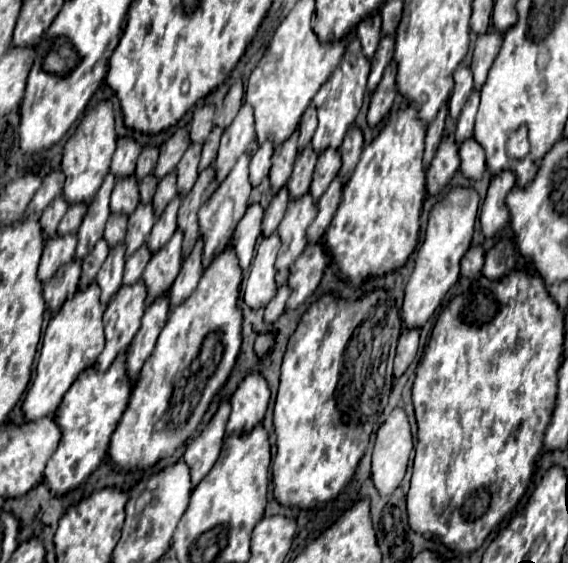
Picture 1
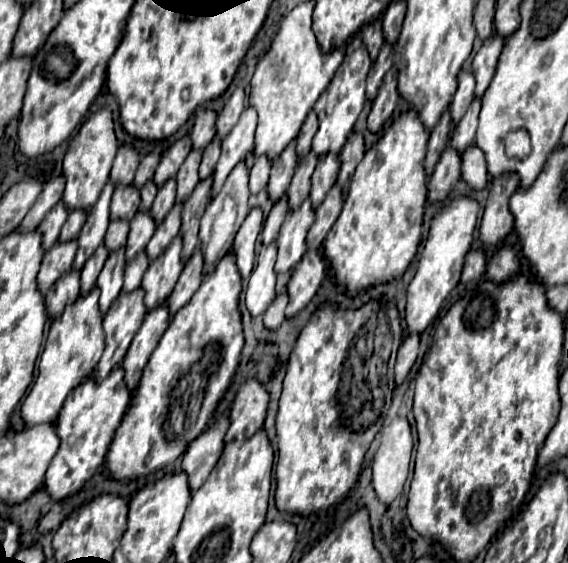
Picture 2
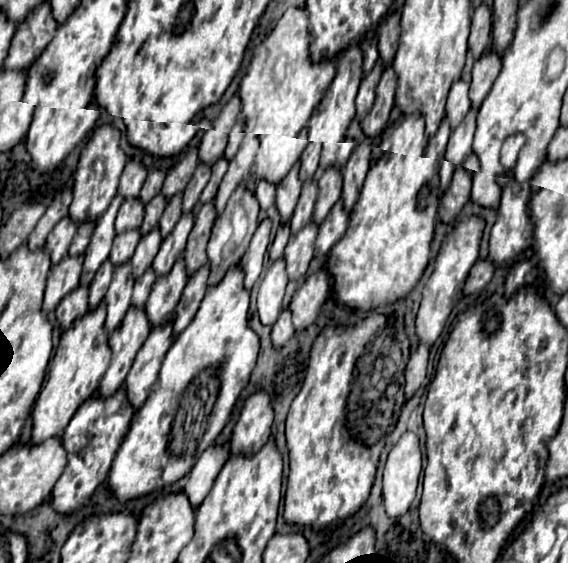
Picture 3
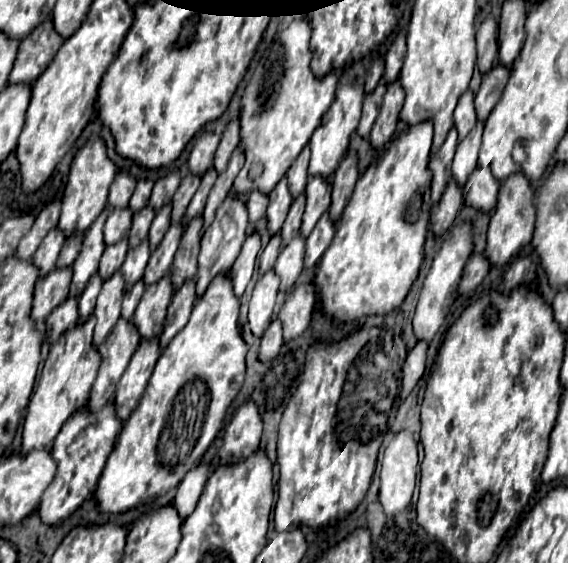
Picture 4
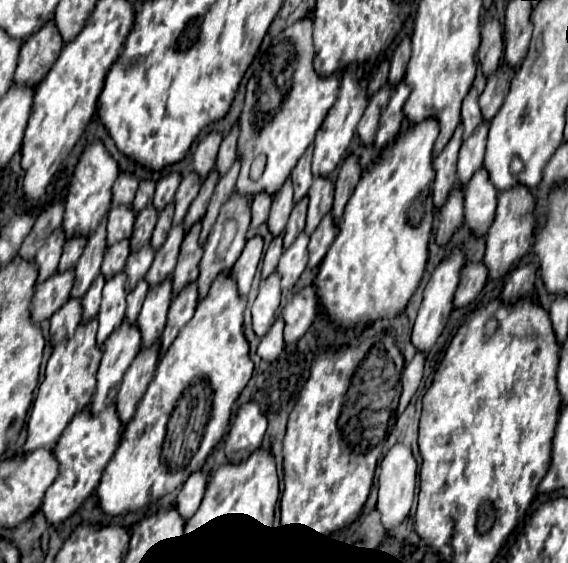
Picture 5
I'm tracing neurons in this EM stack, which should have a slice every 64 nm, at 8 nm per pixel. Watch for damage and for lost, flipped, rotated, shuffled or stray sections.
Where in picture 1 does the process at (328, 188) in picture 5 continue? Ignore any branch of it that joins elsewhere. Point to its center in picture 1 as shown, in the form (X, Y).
(329, 165)

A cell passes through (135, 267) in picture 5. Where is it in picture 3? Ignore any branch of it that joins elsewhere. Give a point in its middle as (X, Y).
(149, 247)

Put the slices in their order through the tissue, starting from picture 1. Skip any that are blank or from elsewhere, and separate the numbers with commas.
1, 2, 3, 4, 5

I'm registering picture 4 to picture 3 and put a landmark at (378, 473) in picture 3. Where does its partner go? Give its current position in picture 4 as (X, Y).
(373, 466)

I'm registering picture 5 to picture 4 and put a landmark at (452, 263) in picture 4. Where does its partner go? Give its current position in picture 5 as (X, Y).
(449, 269)

